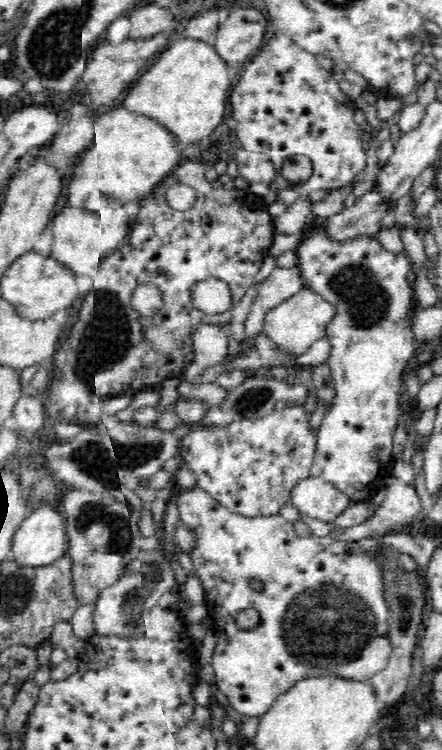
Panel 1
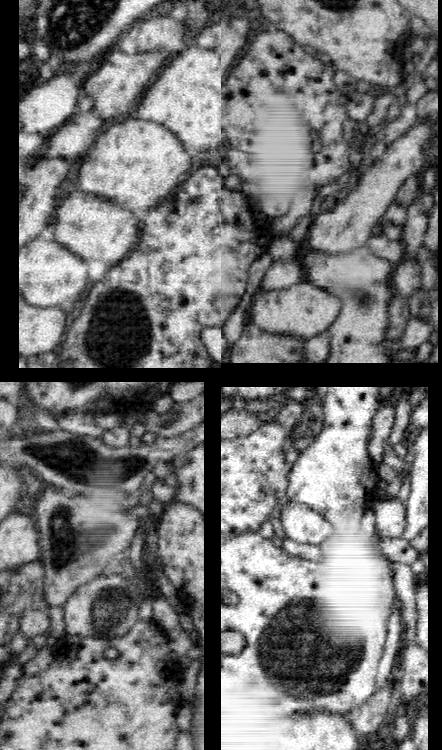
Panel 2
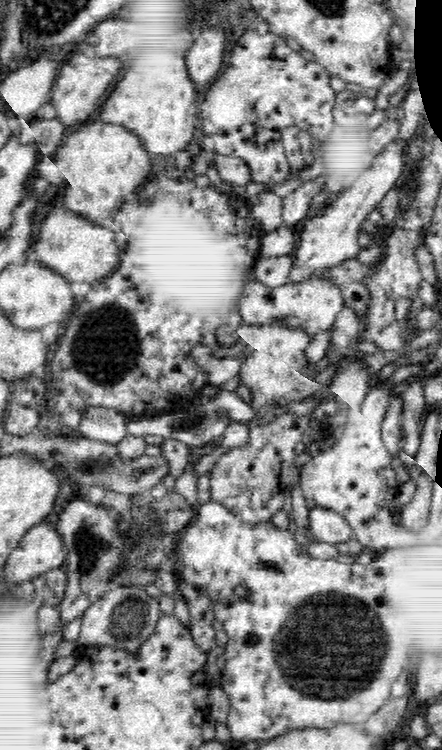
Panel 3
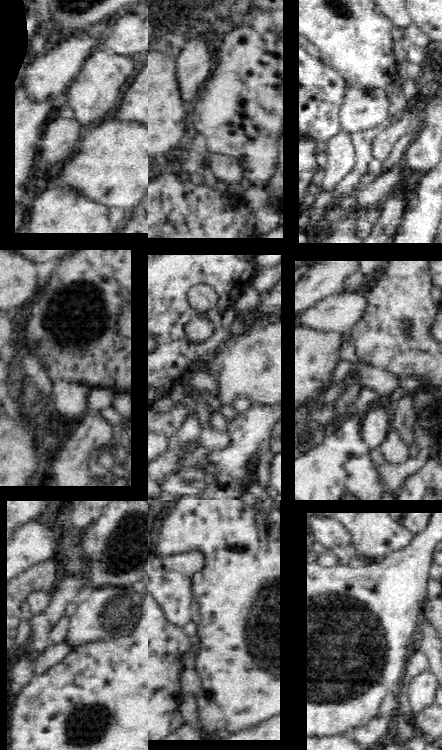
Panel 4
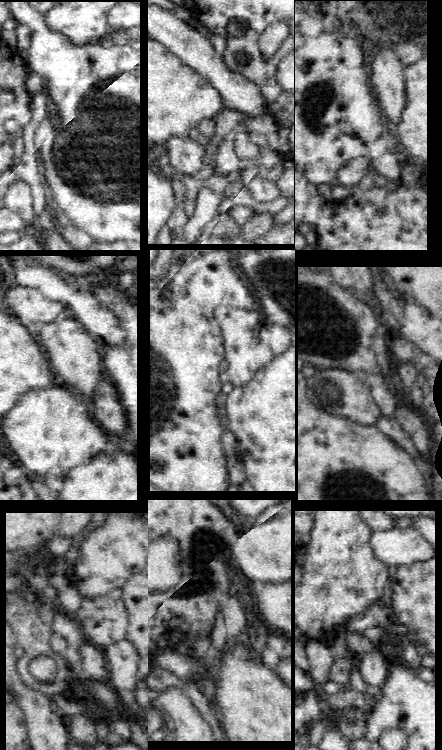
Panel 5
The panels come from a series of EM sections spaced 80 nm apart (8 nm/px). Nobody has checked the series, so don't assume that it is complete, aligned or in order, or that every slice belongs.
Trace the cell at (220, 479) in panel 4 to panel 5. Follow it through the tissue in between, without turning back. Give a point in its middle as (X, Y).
(186, 157)

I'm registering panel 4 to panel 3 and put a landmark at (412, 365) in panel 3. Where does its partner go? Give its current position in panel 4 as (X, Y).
(421, 385)

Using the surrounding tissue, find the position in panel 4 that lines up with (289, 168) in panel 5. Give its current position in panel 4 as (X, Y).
(123, 400)

